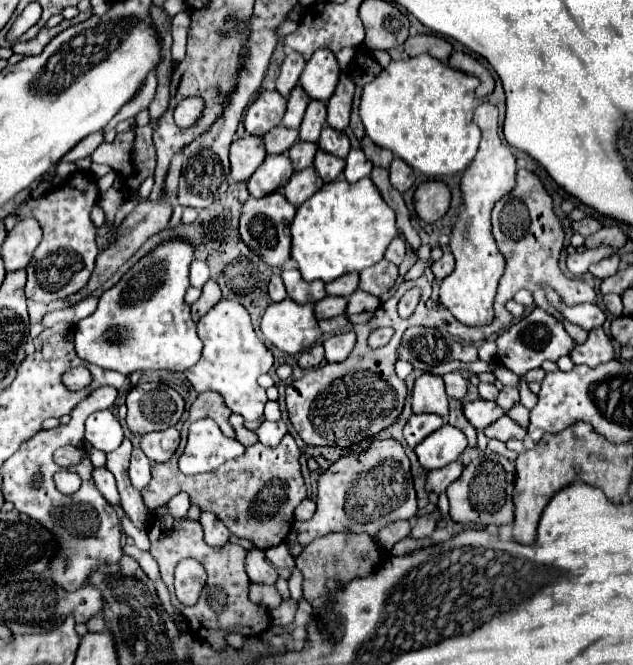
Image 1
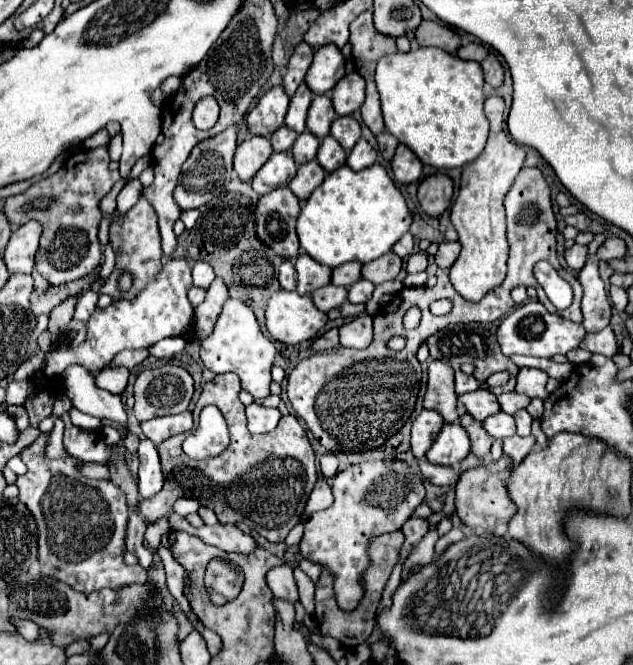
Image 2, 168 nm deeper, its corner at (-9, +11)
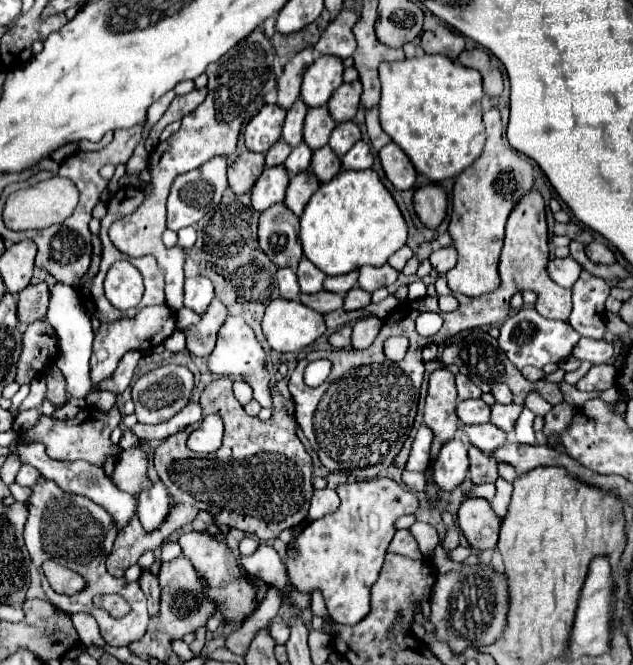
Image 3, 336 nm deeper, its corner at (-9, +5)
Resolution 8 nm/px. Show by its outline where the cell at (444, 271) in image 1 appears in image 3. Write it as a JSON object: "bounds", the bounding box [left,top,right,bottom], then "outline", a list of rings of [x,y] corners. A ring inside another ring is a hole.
{"bounds":[429,246,457,274],"outline":[[[453,246],[449,248],[441,248],[441,250],[435,250],[431,256],[429,256],[429,262],[431,266],[439,272],[439,274],[445,274],[447,270],[451,270],[457,262],[457,250]]]}

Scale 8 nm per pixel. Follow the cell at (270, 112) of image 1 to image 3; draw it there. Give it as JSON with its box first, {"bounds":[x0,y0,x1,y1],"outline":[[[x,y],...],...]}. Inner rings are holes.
{"bounds":[243,104,285,154],"outline":[[[277,104],[263,106],[245,126],[245,134],[243,134],[245,146],[251,152],[265,154],[281,138],[283,120],[285,120],[285,110],[281,110]]]}

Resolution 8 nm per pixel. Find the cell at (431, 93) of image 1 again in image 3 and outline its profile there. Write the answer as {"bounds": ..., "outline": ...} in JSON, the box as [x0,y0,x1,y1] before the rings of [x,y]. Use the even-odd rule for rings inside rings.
{"bounds":[379,54,485,182],"outline":[[[425,54],[403,62],[383,62],[379,66],[379,78],[383,86],[379,102],[381,128],[409,156],[419,174],[427,176],[431,182],[441,182],[459,176],[479,158],[485,144],[485,126],[481,122],[481,98],[485,93],[477,70],[453,64],[441,54]]]}

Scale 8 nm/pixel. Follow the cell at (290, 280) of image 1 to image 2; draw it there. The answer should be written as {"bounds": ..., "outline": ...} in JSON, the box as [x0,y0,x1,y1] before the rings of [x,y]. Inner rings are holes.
{"bounds":[295,254,331,294],"outline":[[[307,254],[297,256],[295,270],[297,270],[297,292],[299,294],[311,294],[317,288],[327,286],[331,282],[331,270],[323,264],[317,264]]]}

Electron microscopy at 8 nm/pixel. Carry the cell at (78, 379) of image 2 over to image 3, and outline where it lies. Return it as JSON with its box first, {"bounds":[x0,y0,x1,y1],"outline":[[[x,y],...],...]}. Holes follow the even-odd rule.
{"bounds":[47,280,93,398],"outline":[[[53,280],[49,284],[49,310],[47,310],[47,322],[55,328],[57,338],[59,338],[59,358],[57,358],[57,366],[63,372],[65,380],[67,380],[67,392],[73,398],[85,398],[93,386],[89,380],[89,356],[91,356],[91,344],[93,344],[93,330],[91,330],[91,318],[85,310],[85,306],[81,304],[77,290],[73,286],[61,284],[57,280]]]}

